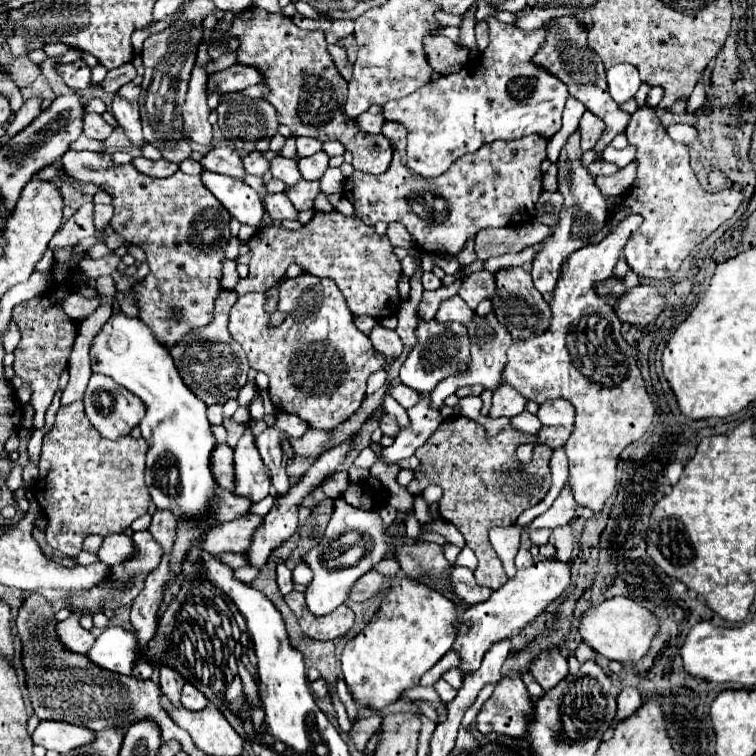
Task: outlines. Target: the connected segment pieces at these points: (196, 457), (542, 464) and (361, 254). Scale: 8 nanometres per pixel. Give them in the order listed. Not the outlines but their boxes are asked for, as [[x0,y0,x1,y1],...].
[[91,312,217,518],[407,418,551,590],[235,210,402,318]]

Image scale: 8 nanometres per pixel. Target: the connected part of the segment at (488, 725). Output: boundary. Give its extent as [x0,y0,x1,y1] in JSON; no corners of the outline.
[475,670,531,736]

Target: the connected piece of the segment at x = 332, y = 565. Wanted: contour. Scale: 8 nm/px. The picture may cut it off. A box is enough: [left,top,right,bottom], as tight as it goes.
[303,498,393,616]

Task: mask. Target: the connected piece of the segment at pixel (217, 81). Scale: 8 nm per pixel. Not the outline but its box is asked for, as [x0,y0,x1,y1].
[207,64,263,94]

